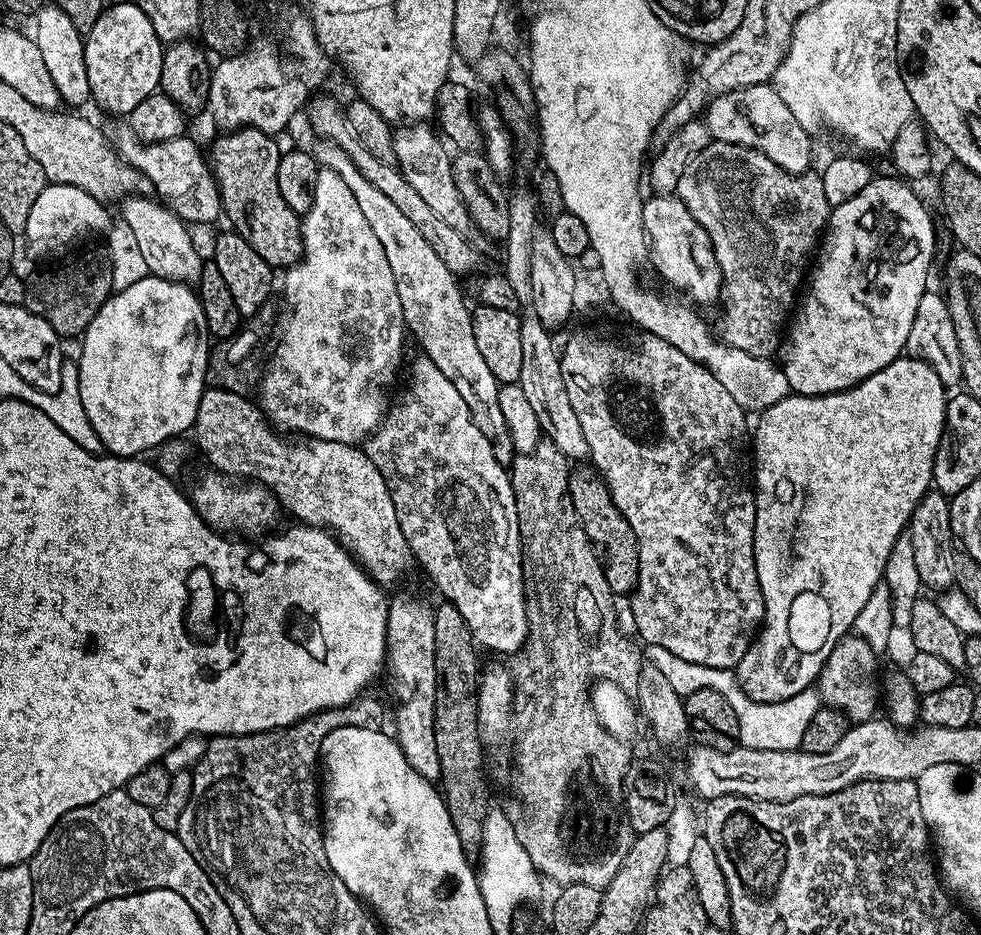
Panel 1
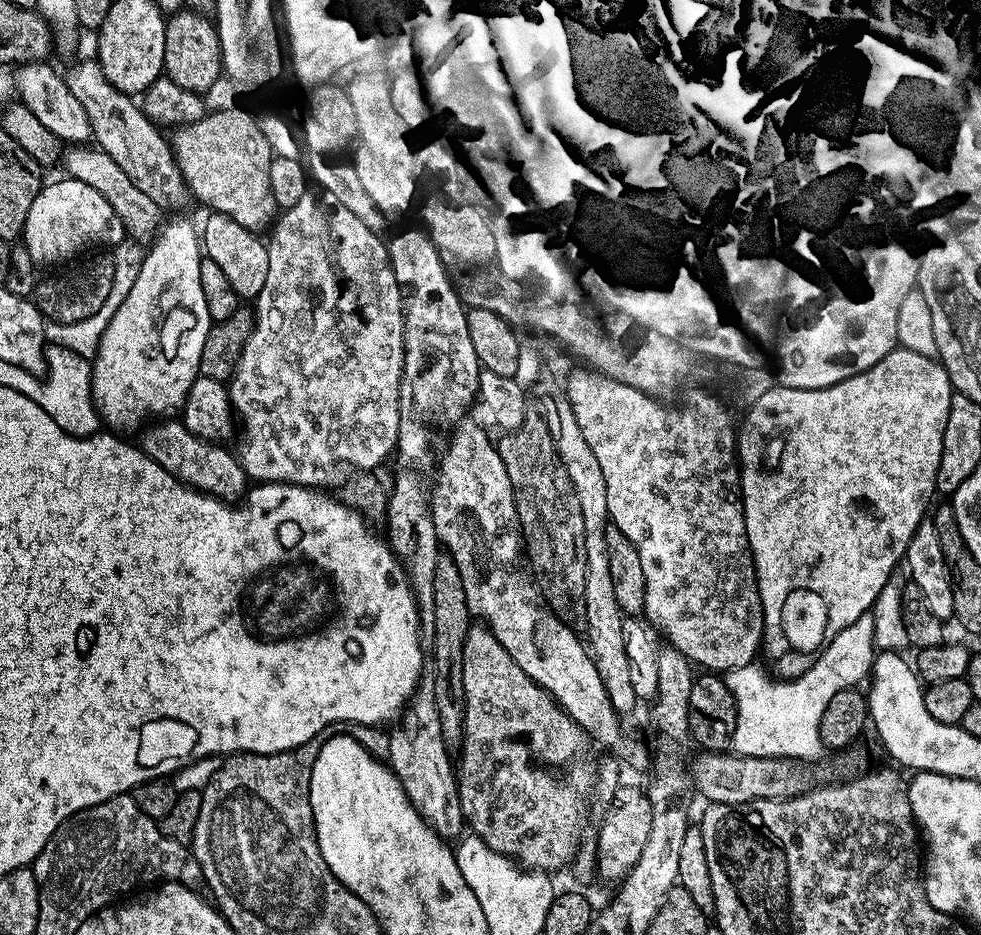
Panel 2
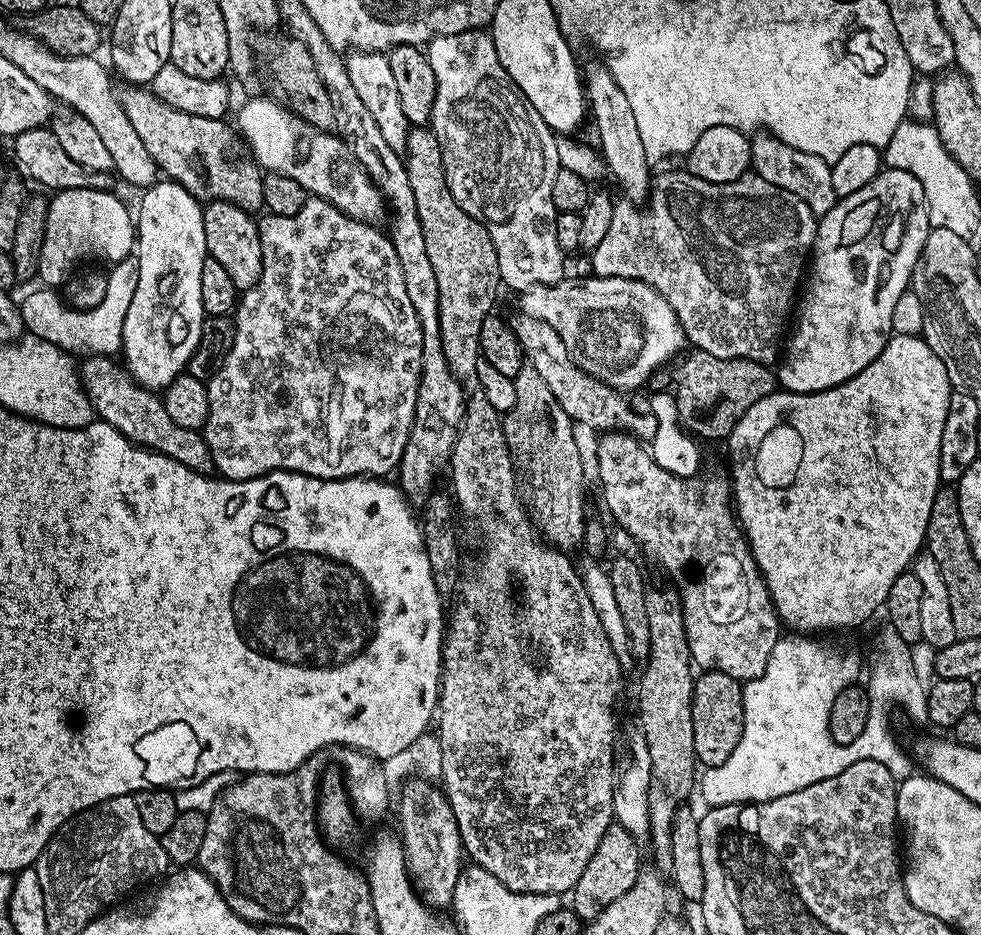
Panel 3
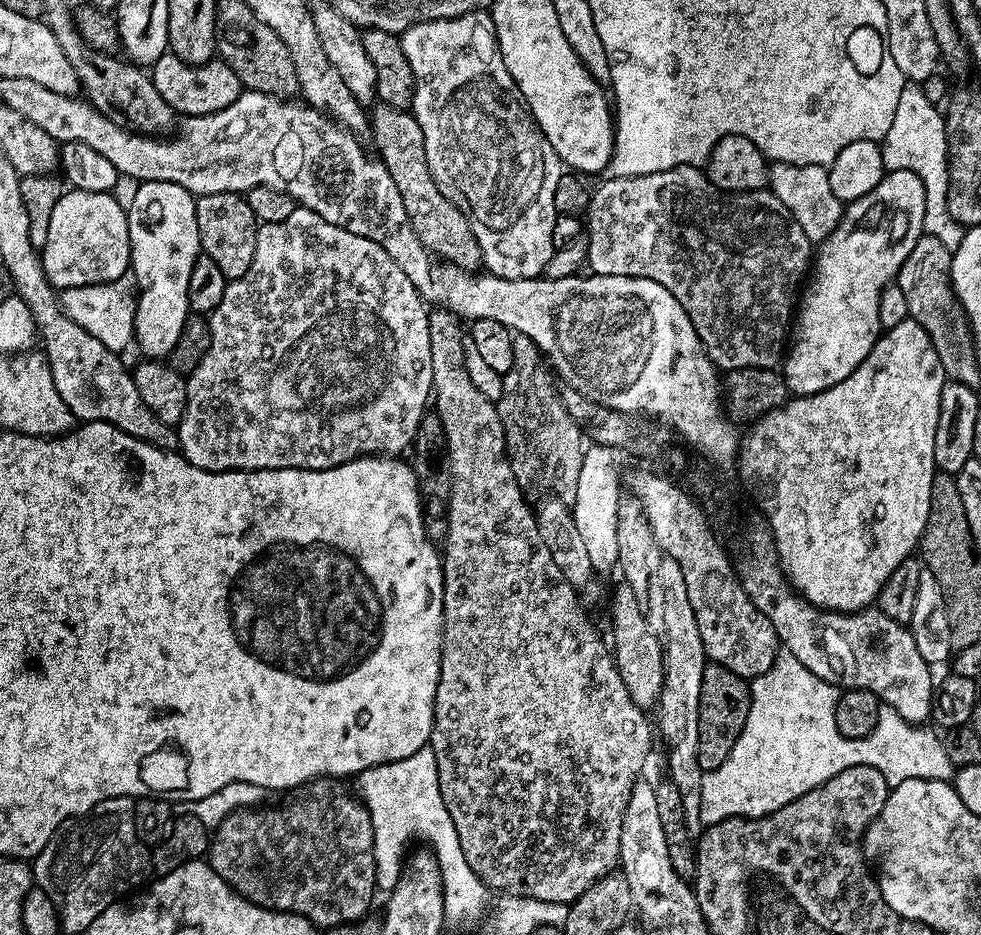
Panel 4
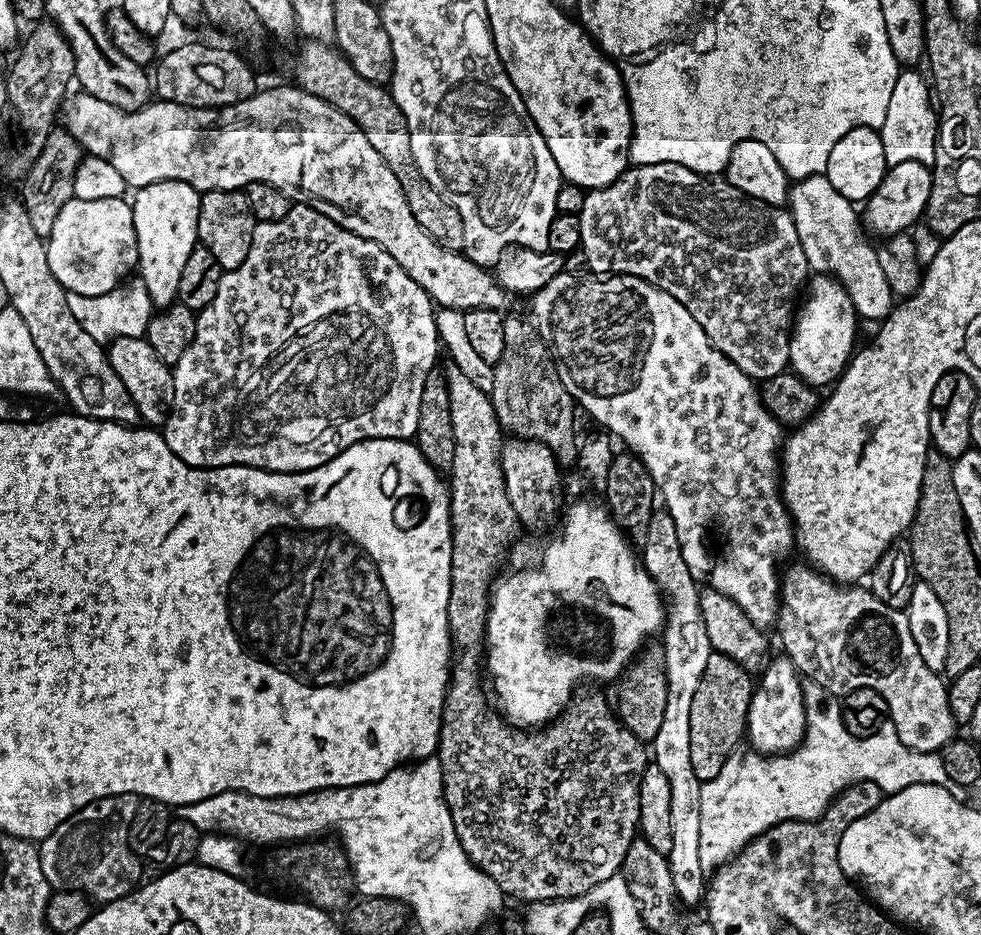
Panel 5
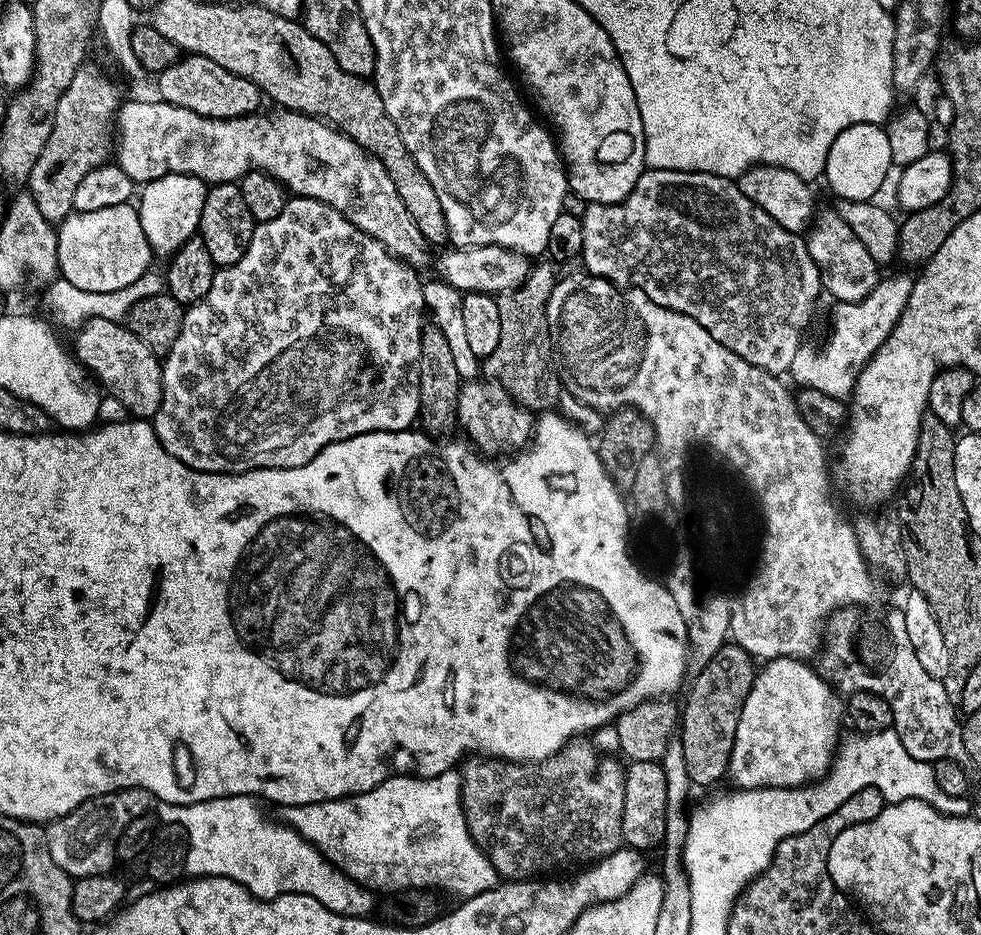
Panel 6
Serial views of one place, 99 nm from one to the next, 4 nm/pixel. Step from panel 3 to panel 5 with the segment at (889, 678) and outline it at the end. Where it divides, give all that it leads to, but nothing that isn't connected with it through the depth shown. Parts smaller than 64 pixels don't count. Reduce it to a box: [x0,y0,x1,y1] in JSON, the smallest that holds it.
[699,679,951,870]

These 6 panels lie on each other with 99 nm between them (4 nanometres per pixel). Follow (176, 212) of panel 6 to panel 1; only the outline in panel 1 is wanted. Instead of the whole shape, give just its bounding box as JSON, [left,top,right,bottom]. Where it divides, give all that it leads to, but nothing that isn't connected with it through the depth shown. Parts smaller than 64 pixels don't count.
[78,275,210,457]

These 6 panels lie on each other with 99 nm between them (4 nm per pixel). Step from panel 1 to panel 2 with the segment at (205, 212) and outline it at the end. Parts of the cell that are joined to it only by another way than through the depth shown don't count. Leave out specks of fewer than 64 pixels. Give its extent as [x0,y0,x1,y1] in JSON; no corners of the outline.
[64,61,189,206]

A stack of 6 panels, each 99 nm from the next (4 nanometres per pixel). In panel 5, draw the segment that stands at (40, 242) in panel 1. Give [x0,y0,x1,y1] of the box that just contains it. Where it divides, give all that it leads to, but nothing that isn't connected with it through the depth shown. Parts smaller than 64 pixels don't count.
[46,196,139,296]

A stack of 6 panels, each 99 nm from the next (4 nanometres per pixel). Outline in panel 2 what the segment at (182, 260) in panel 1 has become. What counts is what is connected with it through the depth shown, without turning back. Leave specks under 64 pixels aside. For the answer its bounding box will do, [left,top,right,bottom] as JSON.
[64,146,162,242]

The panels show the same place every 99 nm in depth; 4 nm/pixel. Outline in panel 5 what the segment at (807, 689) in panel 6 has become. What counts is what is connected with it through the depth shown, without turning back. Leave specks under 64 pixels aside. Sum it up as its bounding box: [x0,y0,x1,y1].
[746,658,806,754]

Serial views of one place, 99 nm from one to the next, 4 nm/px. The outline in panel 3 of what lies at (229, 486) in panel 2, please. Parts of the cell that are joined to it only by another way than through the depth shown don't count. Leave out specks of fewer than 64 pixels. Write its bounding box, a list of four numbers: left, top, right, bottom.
[78,355,212,473]

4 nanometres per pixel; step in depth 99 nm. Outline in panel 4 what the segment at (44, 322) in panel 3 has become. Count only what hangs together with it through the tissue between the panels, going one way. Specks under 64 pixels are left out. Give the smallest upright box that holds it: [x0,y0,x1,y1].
[62,268,139,354]

